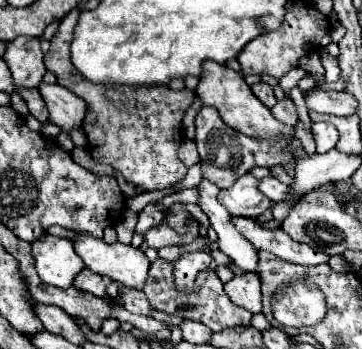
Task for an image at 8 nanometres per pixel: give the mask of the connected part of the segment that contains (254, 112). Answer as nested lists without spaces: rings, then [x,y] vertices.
[[[207,60],[203,64],[203,76],[199,78],[199,86],[195,92],[203,100],[205,106],[213,106],[219,110],[219,114],[227,126],[231,126],[233,130],[237,130],[245,136],[251,136],[255,140],[271,140],[271,142],[281,140],[281,138],[287,138],[287,140],[295,138],[295,128],[275,120],[271,110],[255,98],[255,94],[243,80],[241,72],[235,72],[227,66],[219,66],[213,60]]]

